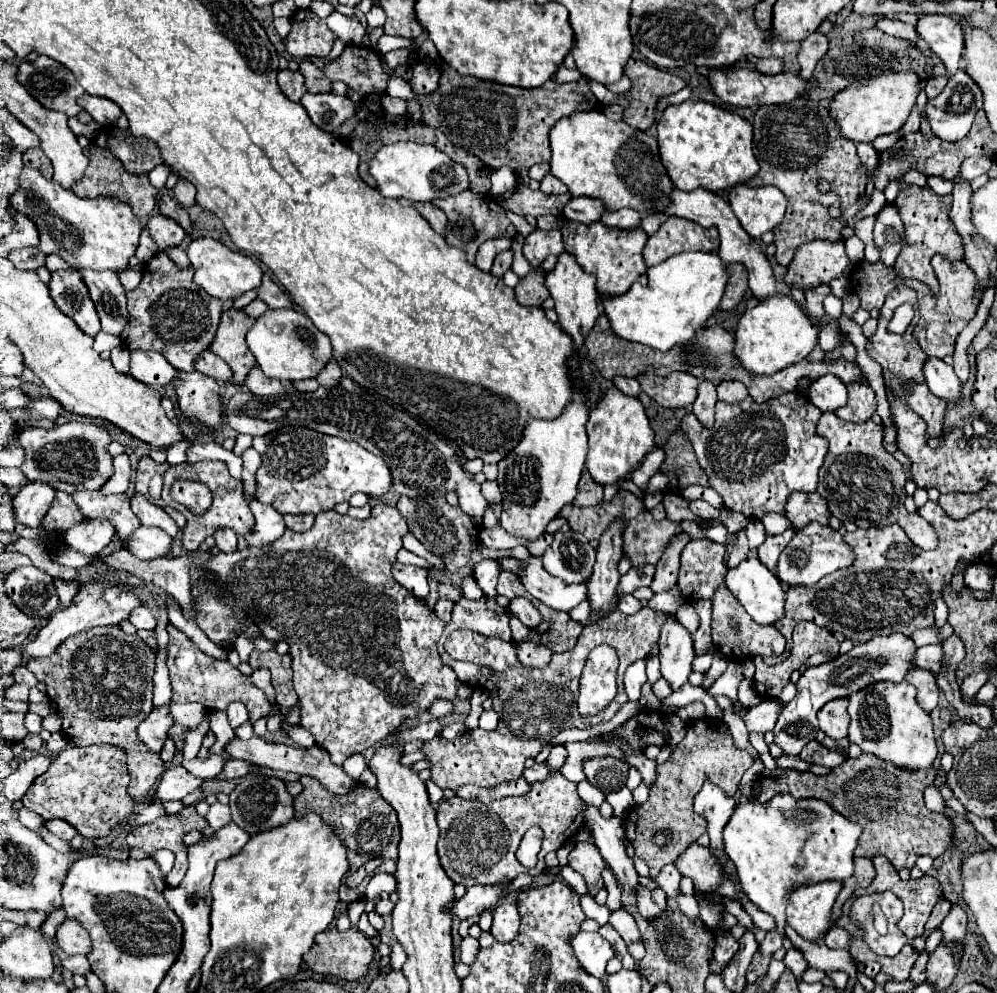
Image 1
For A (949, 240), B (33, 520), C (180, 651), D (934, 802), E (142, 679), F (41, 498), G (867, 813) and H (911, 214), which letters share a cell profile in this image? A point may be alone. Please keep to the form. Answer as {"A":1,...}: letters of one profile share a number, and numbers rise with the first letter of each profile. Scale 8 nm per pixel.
{"A":1,"B":2,"C":3,"D":4,"E":5,"F":2,"G":6,"H":1}

